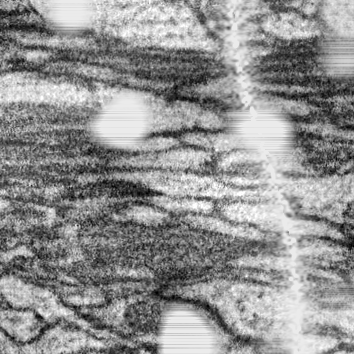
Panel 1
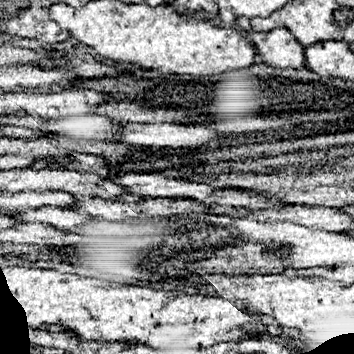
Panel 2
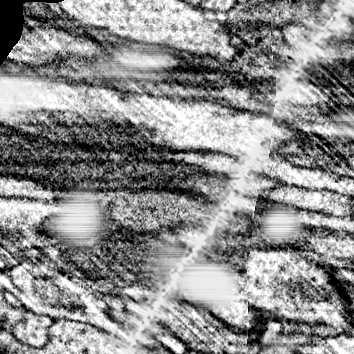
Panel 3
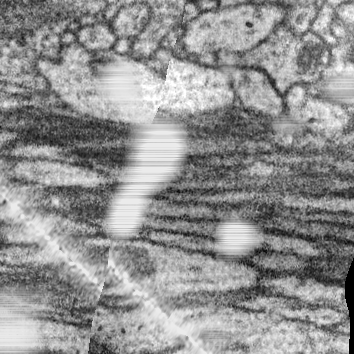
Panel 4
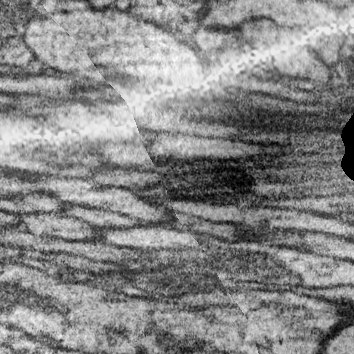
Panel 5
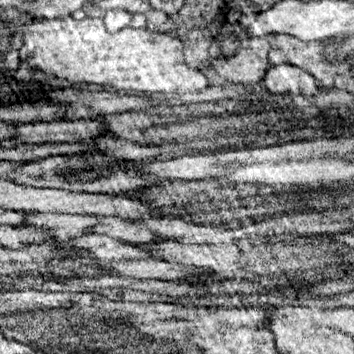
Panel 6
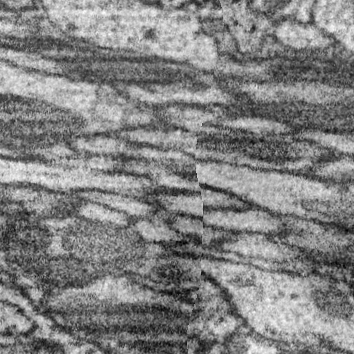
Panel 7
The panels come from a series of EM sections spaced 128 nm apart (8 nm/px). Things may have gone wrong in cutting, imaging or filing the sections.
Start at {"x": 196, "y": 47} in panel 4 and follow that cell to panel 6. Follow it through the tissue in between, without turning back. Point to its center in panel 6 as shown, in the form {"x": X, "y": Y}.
{"x": 309, "y": 20}

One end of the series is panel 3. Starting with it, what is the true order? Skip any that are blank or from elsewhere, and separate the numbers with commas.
3, 1, 7, 6, 5, 2, 4

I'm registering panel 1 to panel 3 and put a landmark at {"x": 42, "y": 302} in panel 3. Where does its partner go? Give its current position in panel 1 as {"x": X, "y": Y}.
{"x": 35, "y": 298}

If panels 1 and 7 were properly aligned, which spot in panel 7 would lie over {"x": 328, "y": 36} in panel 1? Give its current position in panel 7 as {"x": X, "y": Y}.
{"x": 329, "y": 37}

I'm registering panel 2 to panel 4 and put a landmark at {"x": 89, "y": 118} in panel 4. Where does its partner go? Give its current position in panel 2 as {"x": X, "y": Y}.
{"x": 124, "y": 75}

